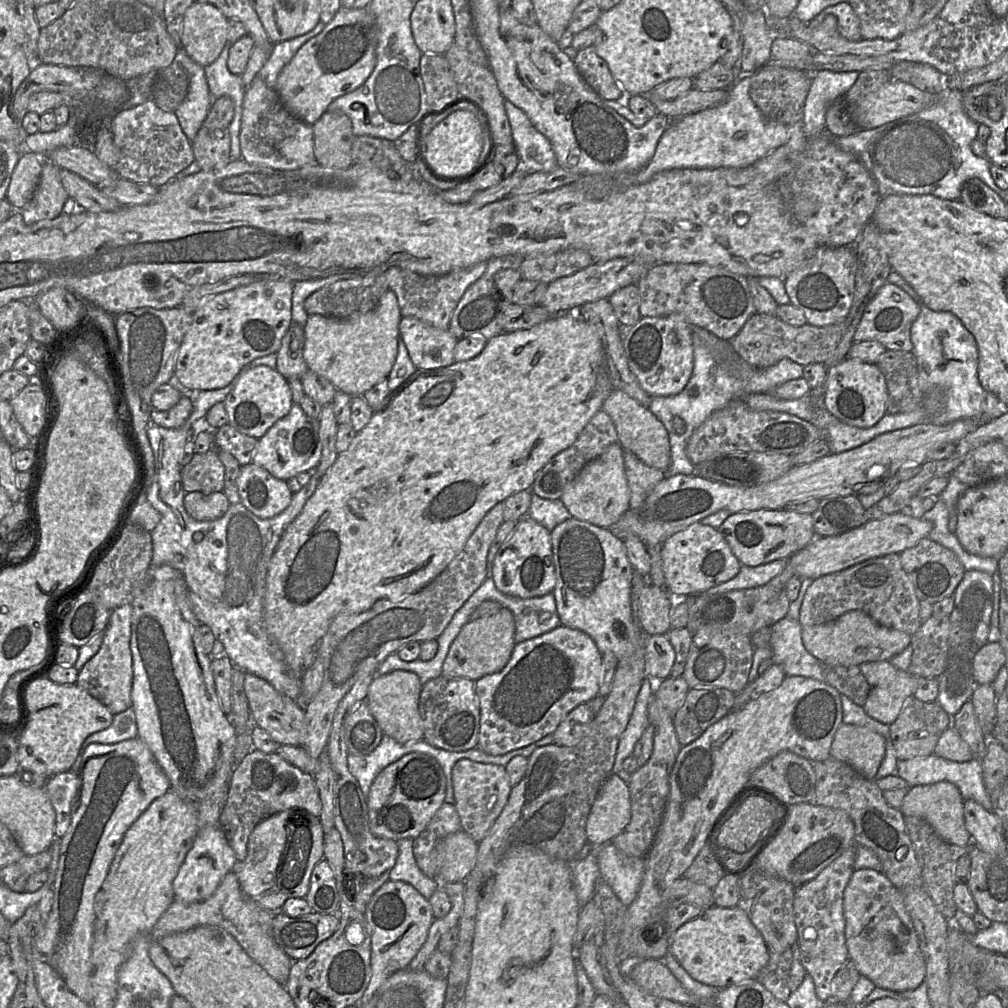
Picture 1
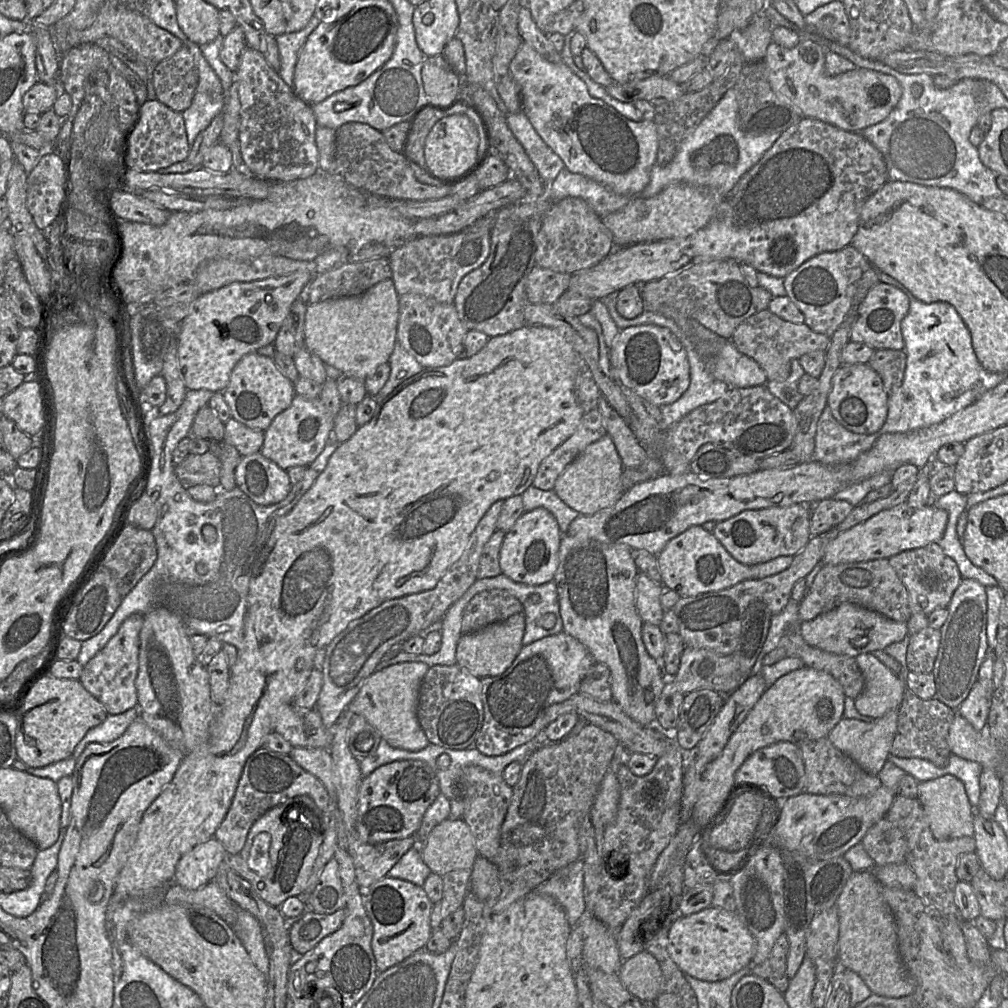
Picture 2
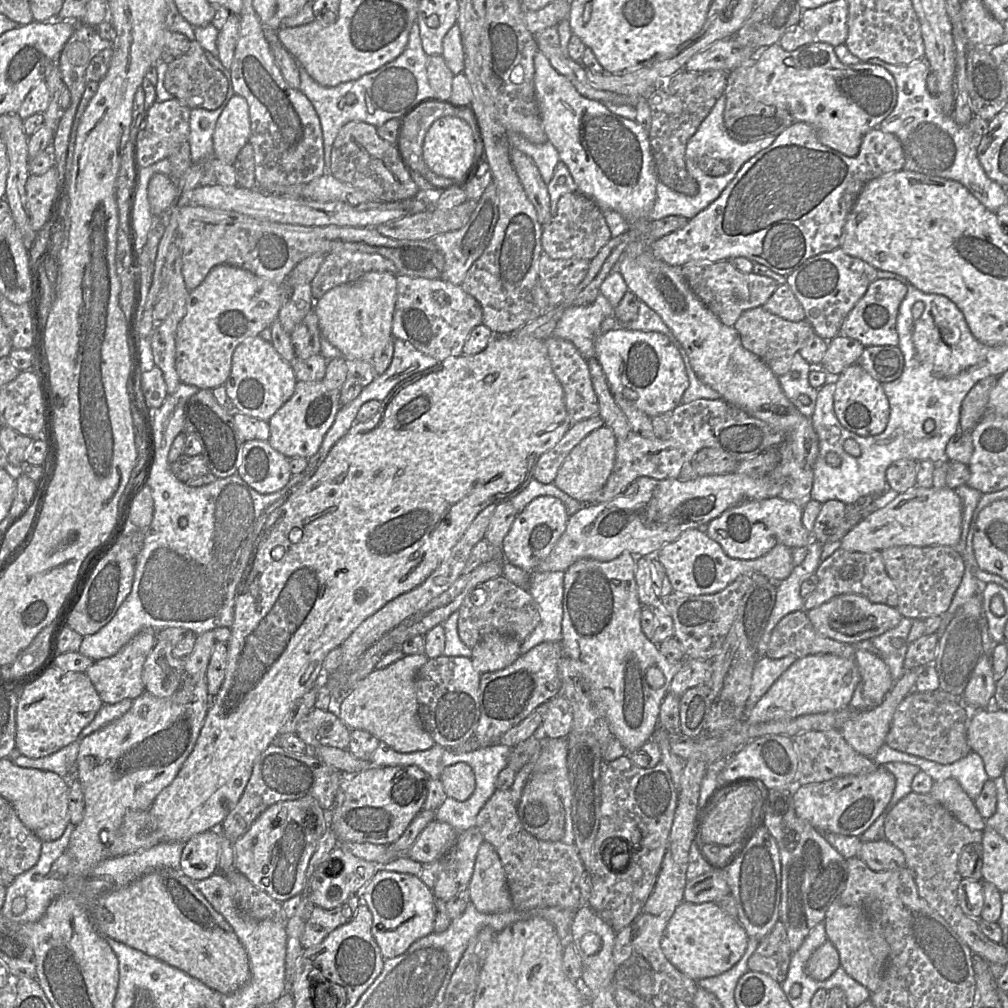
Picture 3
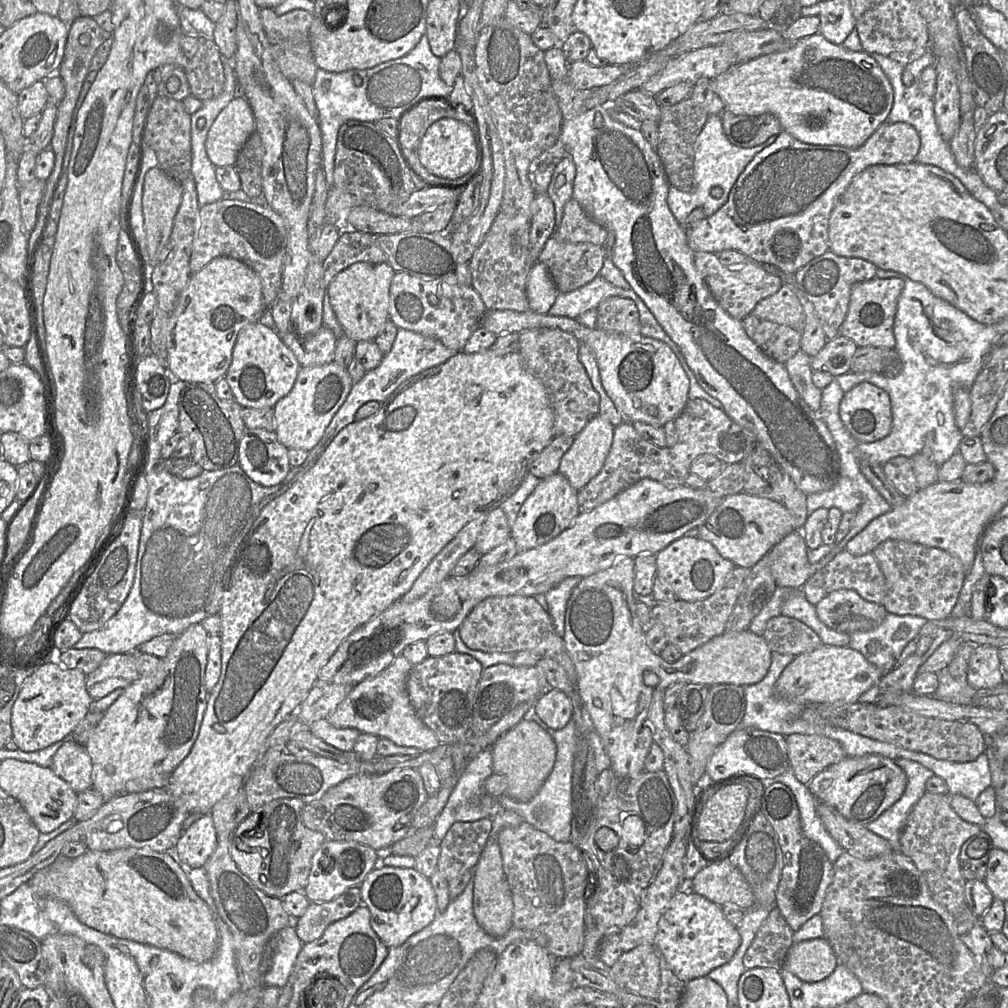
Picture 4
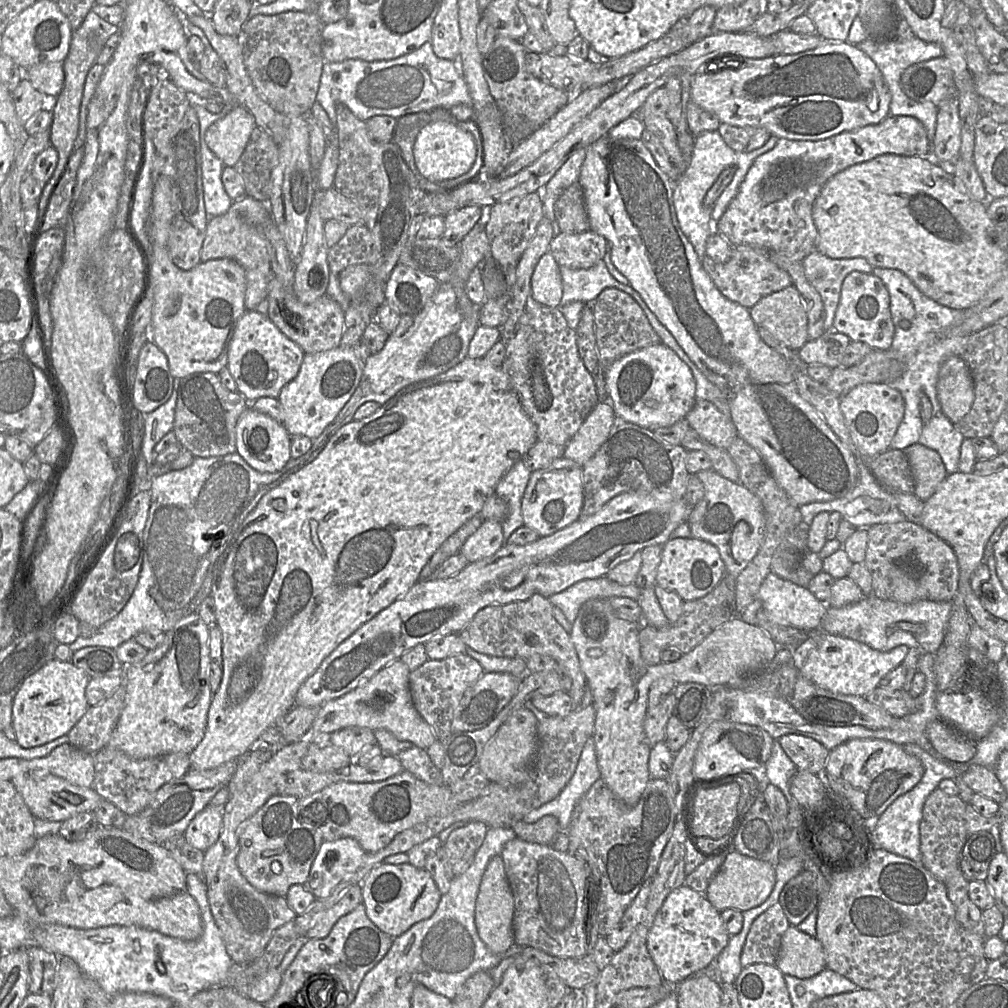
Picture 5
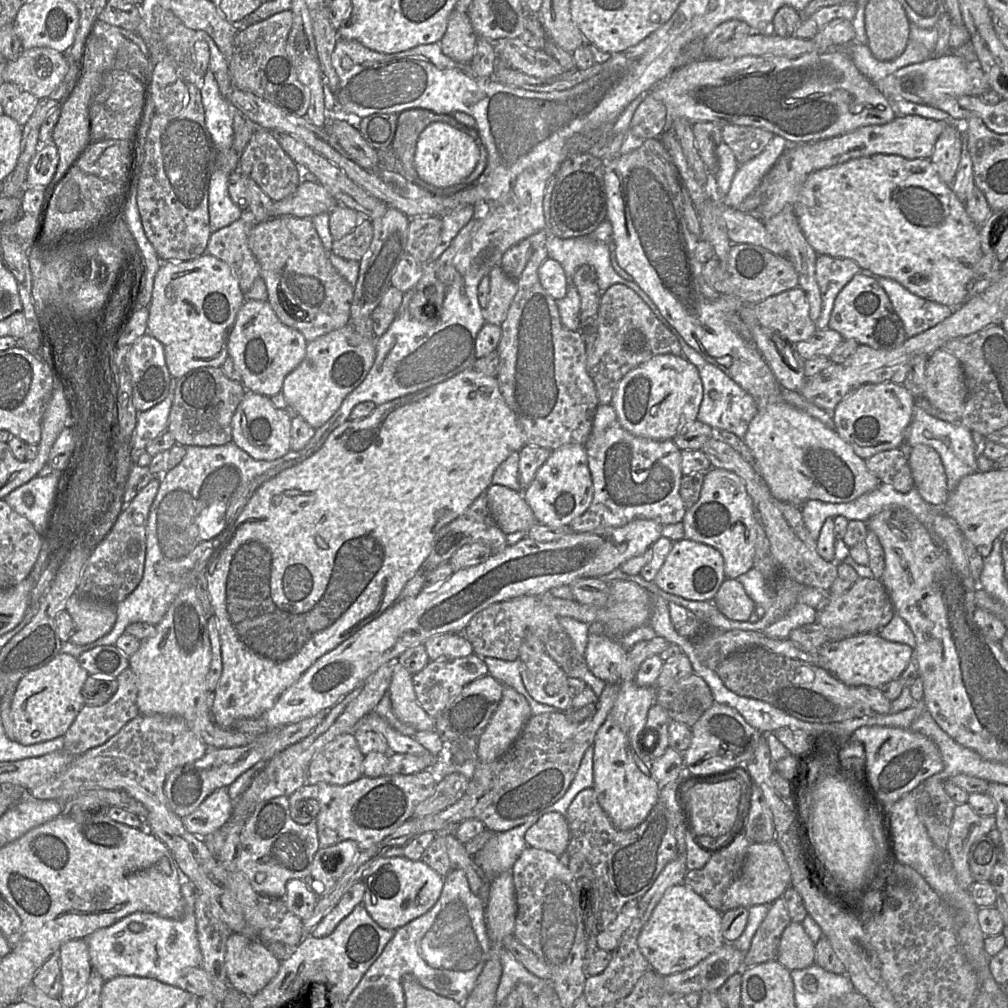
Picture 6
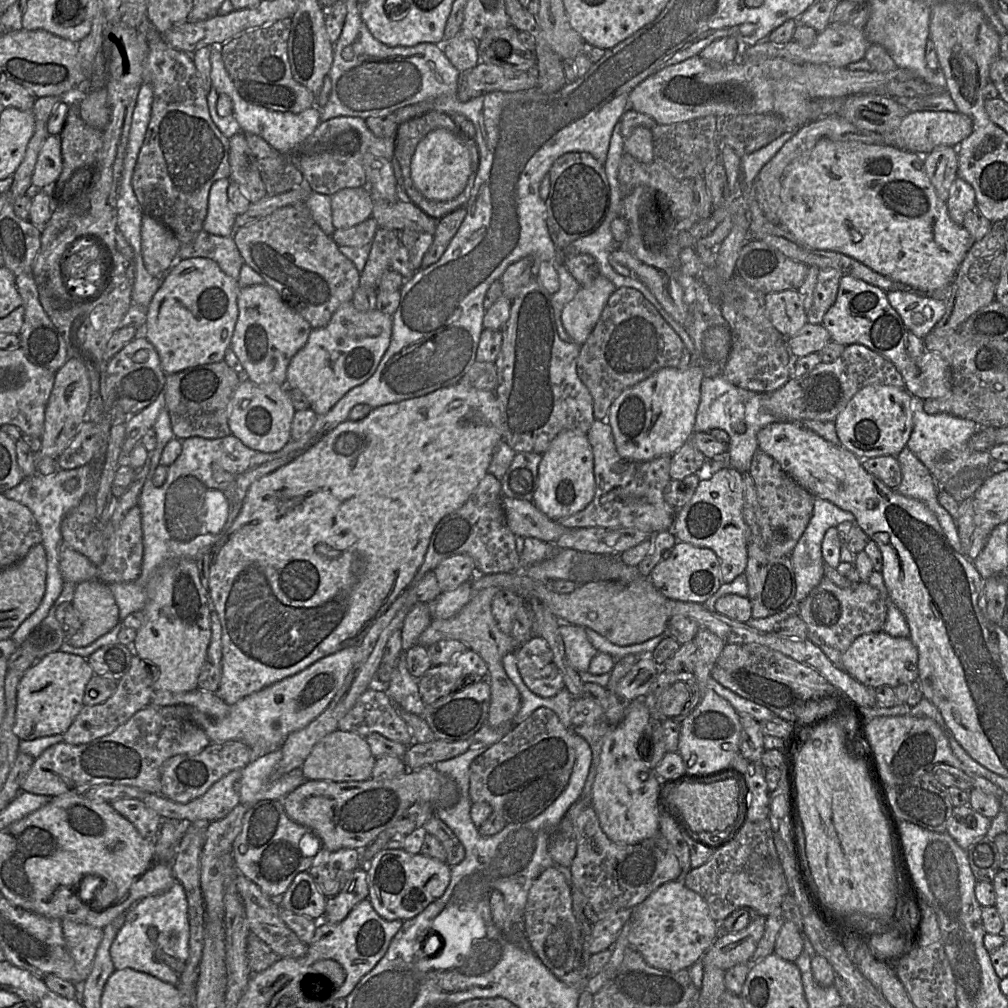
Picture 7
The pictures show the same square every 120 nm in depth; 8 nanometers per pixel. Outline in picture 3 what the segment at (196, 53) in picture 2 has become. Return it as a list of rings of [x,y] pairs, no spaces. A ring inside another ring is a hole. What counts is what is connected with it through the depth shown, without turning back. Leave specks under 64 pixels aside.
[[[206,51],[209,63],[218,69],[227,80],[227,94],[222,104],[215,110],[206,110],[195,108],[191,110],[189,117],[189,144],[192,164],[202,165],[204,173],[200,180],[200,186],[210,186],[216,183],[214,171],[212,168],[213,155],[213,132],[216,121],[223,111],[224,107],[235,94],[232,88],[230,72],[220,62],[219,58],[214,57]],[[206,120],[207,128],[202,129],[200,122]]]

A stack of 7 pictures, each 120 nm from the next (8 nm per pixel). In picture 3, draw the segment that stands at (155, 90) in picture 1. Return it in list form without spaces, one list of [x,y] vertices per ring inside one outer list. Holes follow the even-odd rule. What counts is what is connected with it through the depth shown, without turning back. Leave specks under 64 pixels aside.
[[[193,40],[185,54],[170,61],[164,77],[165,89],[184,103],[191,110],[202,108],[206,110],[217,109],[227,94],[227,80],[223,73],[212,66],[206,56],[206,50]]]

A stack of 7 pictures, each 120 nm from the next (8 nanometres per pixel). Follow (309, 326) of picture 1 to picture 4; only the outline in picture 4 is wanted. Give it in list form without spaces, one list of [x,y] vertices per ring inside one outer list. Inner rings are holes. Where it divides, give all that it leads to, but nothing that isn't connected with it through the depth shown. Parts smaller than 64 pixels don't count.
[[[358,262],[337,274],[327,287],[330,304],[344,333],[355,341],[374,340],[389,318],[390,285],[395,271],[389,263]]]

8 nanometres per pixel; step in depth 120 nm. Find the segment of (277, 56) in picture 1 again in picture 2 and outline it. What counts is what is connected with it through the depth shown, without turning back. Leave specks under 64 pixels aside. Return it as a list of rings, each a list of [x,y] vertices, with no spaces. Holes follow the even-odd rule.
[[[313,15],[302,30],[294,33],[282,34],[276,37],[280,56],[280,68],[278,74],[290,87],[293,85],[294,70],[299,52],[308,36],[321,21],[322,20]]]

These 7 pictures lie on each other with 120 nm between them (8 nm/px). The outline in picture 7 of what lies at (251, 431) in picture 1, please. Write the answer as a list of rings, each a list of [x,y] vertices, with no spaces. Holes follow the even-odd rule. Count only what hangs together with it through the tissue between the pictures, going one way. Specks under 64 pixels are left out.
[[[267,284],[240,287],[237,306],[238,319],[230,347],[241,362],[246,378],[256,384],[285,385],[288,365],[306,344],[311,325]]]

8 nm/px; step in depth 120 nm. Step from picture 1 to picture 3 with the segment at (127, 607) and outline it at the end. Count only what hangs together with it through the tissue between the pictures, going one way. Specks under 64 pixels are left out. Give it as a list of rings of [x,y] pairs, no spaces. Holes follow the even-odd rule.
[[[142,630],[132,638],[117,654],[93,663],[85,672],[103,704],[116,704],[124,699],[135,700],[144,692],[142,671],[144,662],[156,644],[159,631]]]

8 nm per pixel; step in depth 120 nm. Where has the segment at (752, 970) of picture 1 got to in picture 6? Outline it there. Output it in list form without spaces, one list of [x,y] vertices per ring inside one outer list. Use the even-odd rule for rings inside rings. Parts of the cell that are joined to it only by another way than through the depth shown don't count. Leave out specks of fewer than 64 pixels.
[[[684,883],[670,887],[654,908],[650,919],[641,930],[637,945],[651,965],[651,968],[661,976],[674,975],[689,970],[702,960],[713,954],[726,942],[722,935],[722,913],[709,904]]]

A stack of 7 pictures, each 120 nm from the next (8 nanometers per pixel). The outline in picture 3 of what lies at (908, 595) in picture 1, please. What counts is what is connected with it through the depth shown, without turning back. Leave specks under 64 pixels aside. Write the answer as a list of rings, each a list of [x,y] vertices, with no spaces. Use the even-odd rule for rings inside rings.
[[[840,548],[820,564],[816,576],[818,584],[804,601],[804,609],[807,611],[843,594],[861,595],[872,603],[884,604],[893,608],[896,608],[899,603],[897,588],[886,571],[881,552],[848,552]]]

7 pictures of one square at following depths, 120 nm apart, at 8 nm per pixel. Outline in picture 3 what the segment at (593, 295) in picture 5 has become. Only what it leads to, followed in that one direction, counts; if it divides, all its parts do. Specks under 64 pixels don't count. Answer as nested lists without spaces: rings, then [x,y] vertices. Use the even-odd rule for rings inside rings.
[[[599,293],[589,305],[567,308],[558,320],[552,335],[572,342],[582,357],[588,361],[588,359],[595,357],[595,340],[603,334],[600,326],[605,318],[613,316],[613,310],[614,308],[607,298]]]

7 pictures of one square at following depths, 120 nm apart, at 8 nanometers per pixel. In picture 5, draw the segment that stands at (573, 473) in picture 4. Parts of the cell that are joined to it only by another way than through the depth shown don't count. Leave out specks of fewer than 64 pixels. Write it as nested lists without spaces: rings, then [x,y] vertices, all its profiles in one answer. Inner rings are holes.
[[[600,401],[565,446],[563,457],[580,466],[586,464],[607,440],[616,414],[612,404]]]

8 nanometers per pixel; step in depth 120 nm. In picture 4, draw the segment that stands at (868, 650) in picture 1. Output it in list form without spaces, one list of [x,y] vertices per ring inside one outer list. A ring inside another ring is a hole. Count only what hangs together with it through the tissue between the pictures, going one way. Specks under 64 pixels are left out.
[[[851,589],[828,593],[815,608],[817,616],[826,626],[847,634],[872,630],[888,614],[882,604],[869,602]]]

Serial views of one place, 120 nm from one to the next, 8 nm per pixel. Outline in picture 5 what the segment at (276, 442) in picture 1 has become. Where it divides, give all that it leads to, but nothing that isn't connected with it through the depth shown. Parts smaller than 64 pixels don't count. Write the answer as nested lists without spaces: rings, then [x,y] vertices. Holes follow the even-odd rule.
[[[338,346],[328,351],[305,353],[297,376],[281,389],[277,397],[284,411],[282,424],[290,436],[317,438],[351,398],[360,382],[364,364],[353,348]]]

